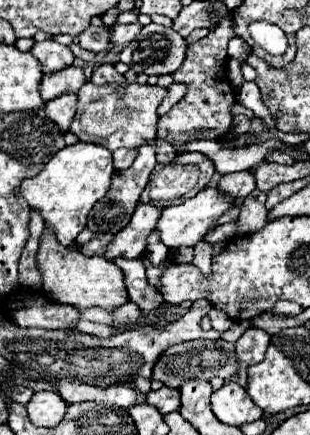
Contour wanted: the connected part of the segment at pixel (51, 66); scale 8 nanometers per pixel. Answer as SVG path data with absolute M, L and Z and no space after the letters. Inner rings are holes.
M44 40L44 42L36 42L34 48L30 50L34 54L34 58L42 64L44 74L52 74L58 70L64 70L68 66L72 66L74 62L74 54L68 46L58 44L56 40Z

